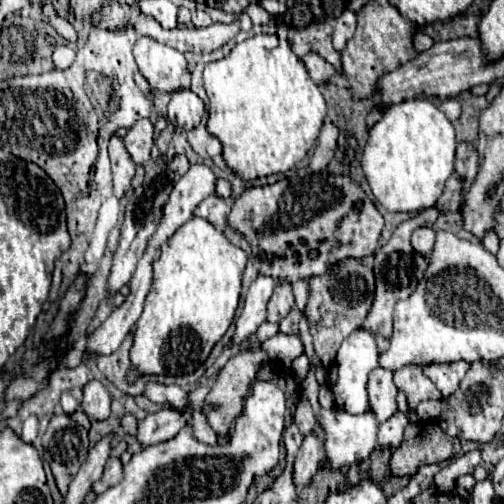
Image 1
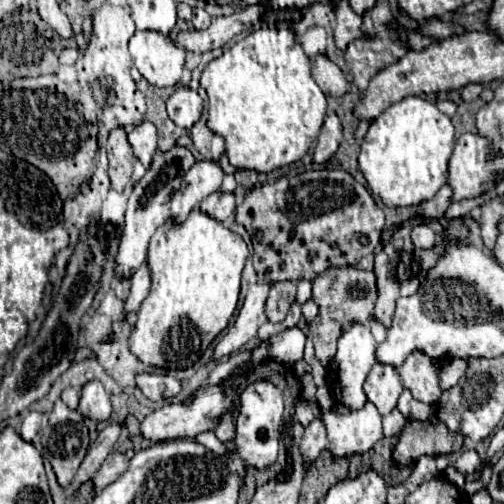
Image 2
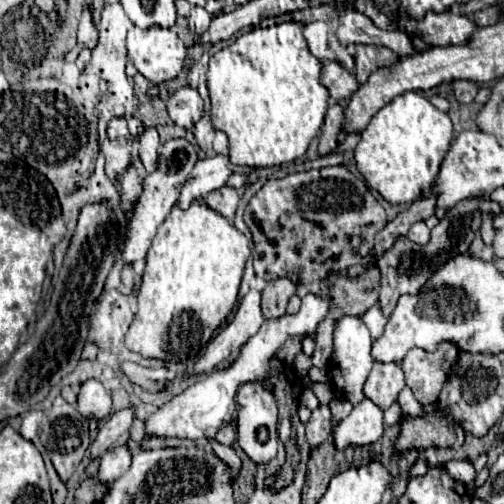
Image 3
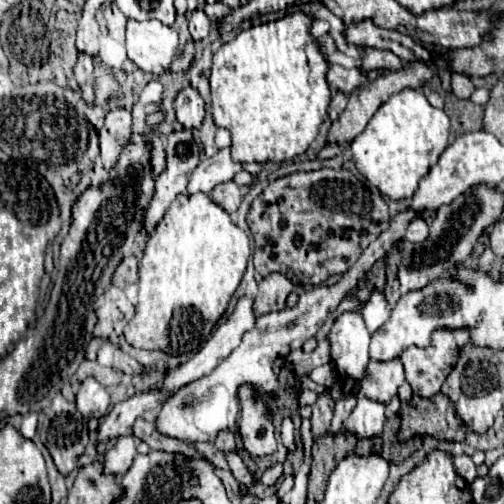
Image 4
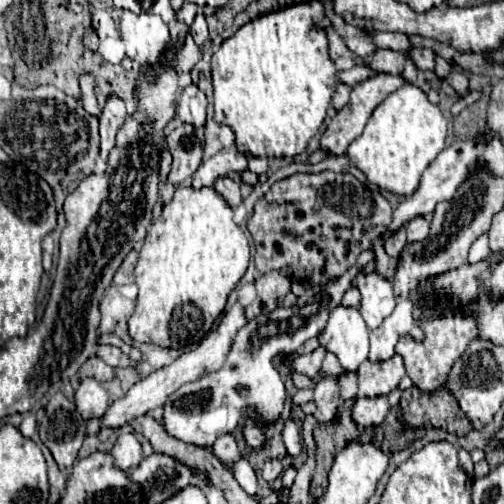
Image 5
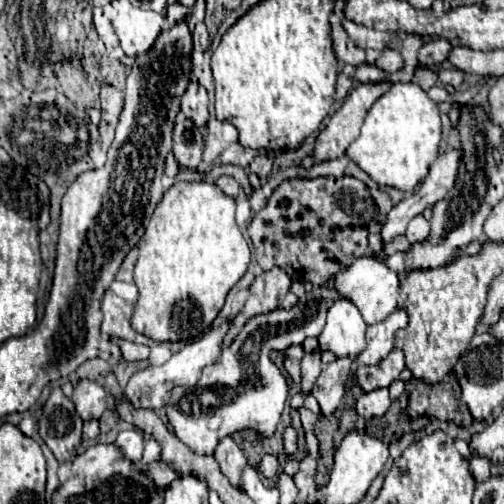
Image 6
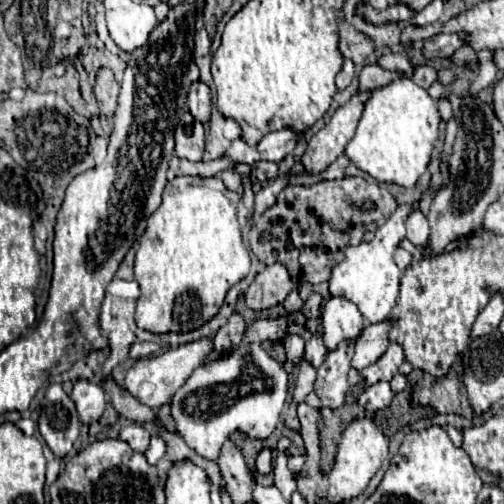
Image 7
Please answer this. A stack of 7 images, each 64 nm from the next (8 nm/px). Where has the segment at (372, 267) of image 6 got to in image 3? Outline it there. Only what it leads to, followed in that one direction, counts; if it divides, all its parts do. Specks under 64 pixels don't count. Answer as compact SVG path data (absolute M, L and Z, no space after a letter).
M376 304L374 308L370 308L370 310L362 316L362 320L366 322L366 326L368 326L368 330L370 330L370 334L372 334L374 340L378 340L378 338L384 334L384 326L386 326L388 320L382 316L378 304Z

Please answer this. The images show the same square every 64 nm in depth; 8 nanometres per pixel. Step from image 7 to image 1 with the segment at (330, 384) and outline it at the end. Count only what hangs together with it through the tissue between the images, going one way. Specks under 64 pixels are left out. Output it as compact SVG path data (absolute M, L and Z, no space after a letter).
M314 434L304 438L304 442L296 454L296 460L294 460L294 476L296 476L298 490L306 488L314 480L314 474L318 470L318 464L322 462L322 458L324 458L324 448L322 448L320 440Z

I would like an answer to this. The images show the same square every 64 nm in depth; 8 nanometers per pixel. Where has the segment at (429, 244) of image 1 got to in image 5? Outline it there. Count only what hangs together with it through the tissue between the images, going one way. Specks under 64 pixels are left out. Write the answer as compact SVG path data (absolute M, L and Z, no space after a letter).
M418 216L414 220L410 220L406 224L406 236L408 236L408 242L418 242L418 240L424 240L428 236L428 222Z

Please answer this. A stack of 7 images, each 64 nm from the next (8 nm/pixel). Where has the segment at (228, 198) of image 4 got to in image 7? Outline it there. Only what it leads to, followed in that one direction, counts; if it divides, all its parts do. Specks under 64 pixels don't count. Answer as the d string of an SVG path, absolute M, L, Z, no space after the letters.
M238 164L238 166L230 168L230 170L224 170L224 172L220 174L220 178L224 180L224 186L226 186L228 190L236 192L236 190L240 190L240 186L242 186L242 182L240 182L240 174L248 174L248 172L250 172L250 166L246 166L246 164Z

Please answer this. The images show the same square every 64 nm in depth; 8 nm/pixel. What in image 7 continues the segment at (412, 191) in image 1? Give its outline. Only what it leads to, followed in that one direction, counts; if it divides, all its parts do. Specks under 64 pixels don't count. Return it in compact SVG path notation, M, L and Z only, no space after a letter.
M404 76L388 86L372 90L372 98L364 106L356 136L346 146L346 156L378 182L414 188L432 158L434 142L440 134L438 126L440 114L436 100Z

